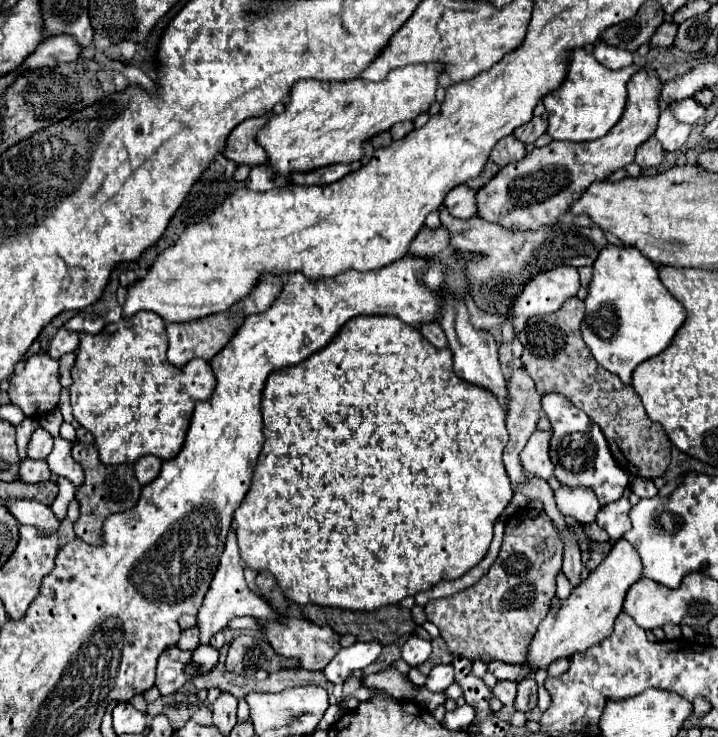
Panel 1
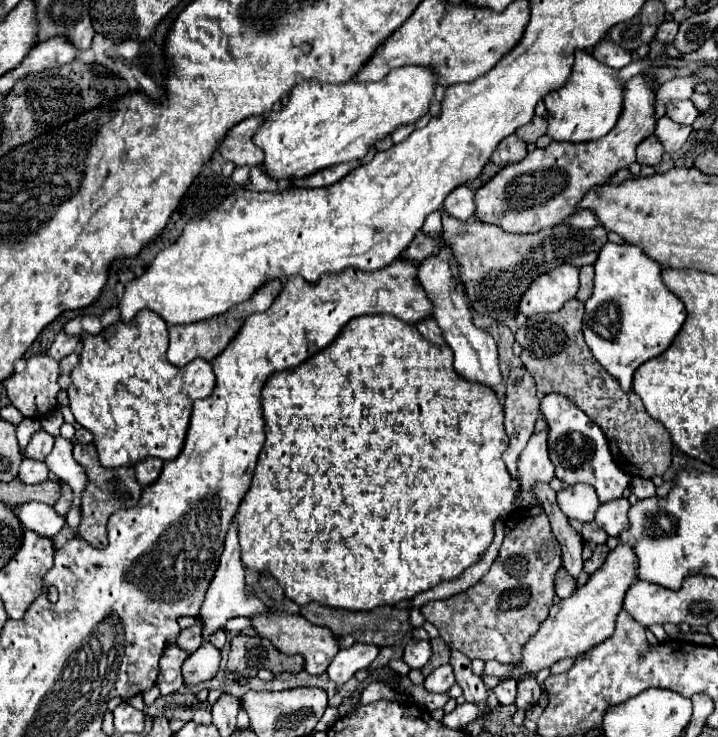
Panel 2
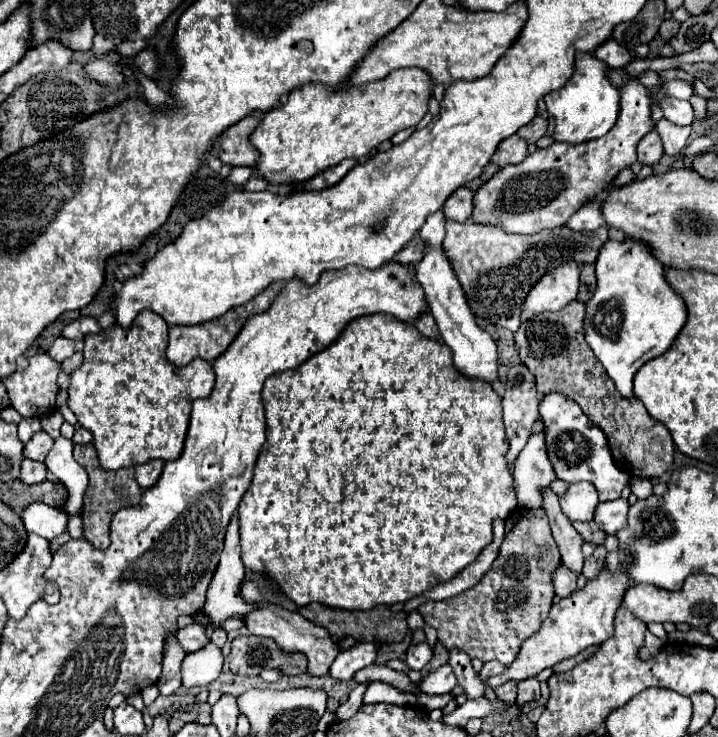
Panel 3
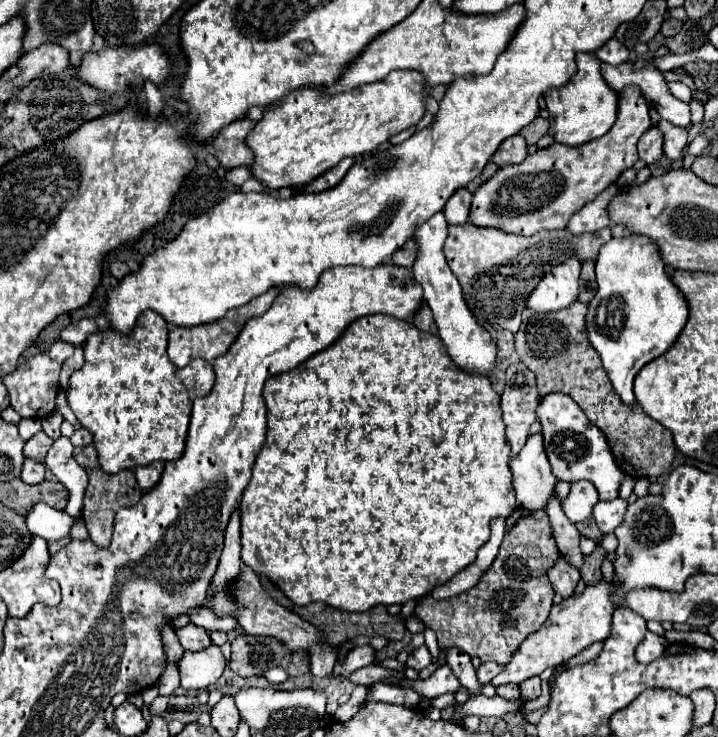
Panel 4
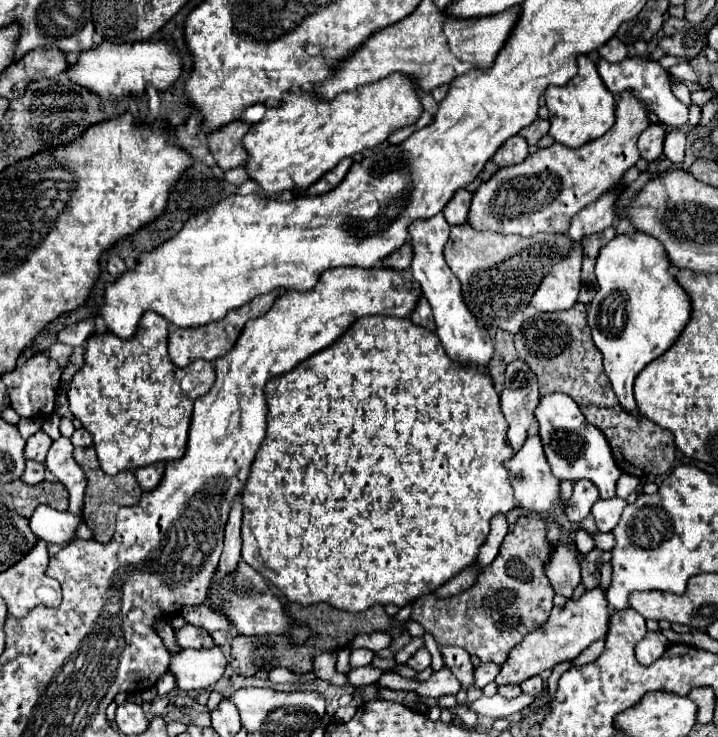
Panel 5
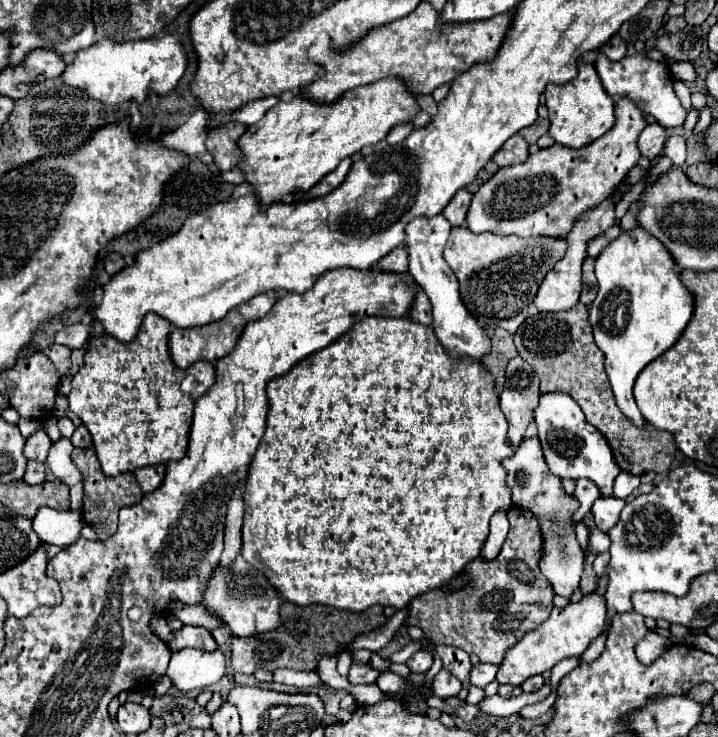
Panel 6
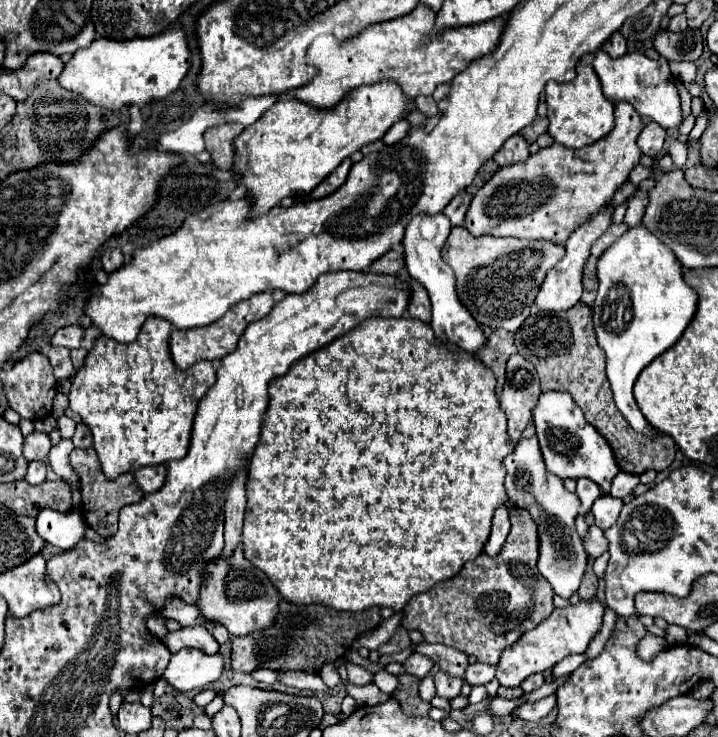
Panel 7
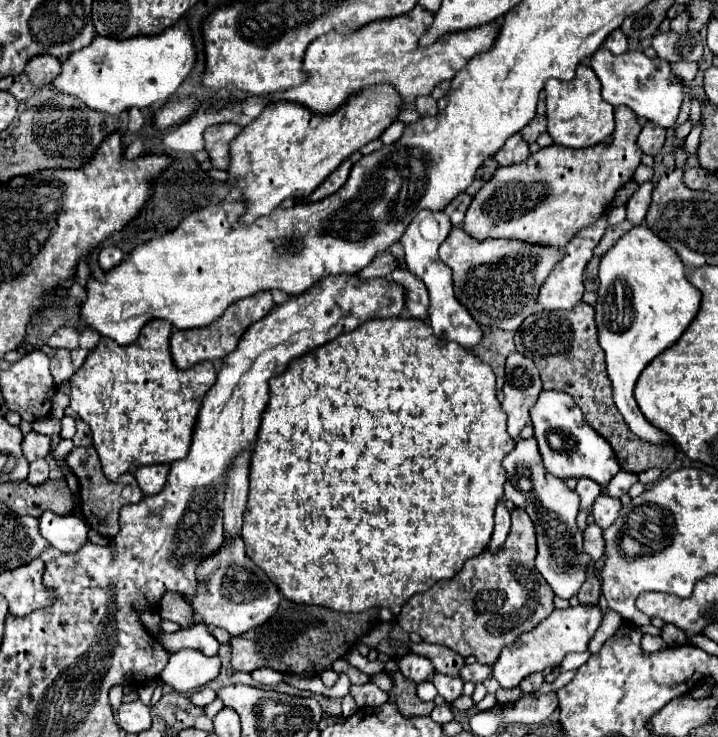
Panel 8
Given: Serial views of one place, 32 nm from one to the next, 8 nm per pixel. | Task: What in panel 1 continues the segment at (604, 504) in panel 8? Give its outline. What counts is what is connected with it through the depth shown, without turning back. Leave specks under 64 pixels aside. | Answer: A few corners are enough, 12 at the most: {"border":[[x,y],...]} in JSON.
{"border":[[628,498],[600,508],[596,524],[612,540],[630,528]]}

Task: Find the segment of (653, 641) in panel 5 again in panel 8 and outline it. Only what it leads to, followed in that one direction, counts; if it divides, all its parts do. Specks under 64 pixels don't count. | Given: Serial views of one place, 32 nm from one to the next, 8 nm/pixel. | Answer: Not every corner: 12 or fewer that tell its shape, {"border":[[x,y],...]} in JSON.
{"border":[[646,634],[641,647],[646,654],[666,647],[660,636]]}

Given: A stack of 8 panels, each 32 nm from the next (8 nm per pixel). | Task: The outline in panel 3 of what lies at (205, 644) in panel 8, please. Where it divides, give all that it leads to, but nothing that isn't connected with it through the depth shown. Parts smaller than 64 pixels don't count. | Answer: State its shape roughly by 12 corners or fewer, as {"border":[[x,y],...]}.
{"border":[[202,624],[178,630],[180,646],[196,652],[208,642]]}

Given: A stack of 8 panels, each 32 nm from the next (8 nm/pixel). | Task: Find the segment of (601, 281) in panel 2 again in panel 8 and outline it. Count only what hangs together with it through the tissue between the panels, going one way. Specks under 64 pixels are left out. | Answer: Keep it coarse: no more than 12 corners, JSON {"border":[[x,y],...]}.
{"border":[[644,224],[600,260],[594,304],[614,402],[652,444],[640,372],[700,306],[678,254]]}

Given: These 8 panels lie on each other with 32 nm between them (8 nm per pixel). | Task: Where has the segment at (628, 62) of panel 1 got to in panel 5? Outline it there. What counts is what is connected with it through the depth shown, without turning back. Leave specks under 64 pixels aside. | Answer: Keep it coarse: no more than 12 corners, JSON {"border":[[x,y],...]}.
{"border":[[614,36],[598,56],[618,64],[628,58],[626,46]]}

